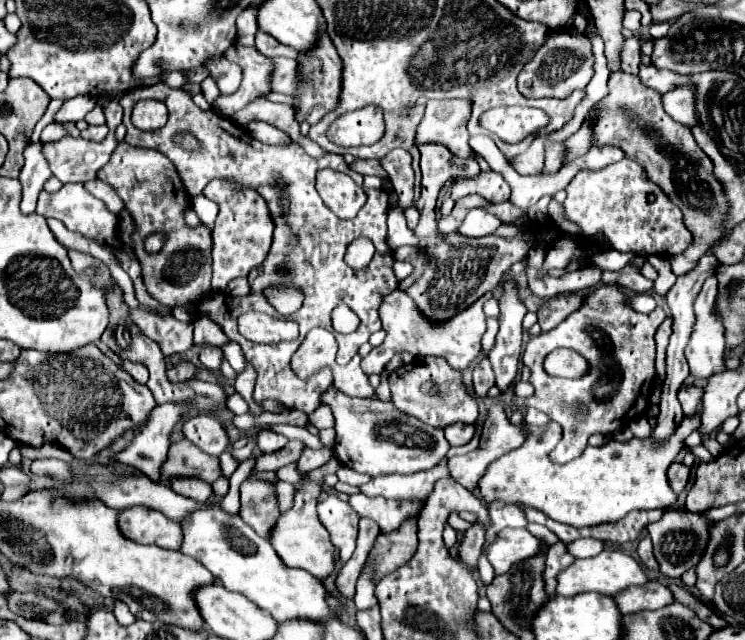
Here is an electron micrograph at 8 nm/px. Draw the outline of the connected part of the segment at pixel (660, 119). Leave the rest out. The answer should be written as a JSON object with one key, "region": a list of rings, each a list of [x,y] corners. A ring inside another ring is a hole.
{"region":[[[610,73],[608,95],[600,99],[592,115],[592,143],[596,147],[612,145],[624,151],[626,159],[632,159],[644,167],[648,179],[652,179],[670,201],[684,213],[684,225],[694,237],[694,243],[680,255],[672,257],[674,275],[684,275],[696,267],[700,255],[716,241],[716,223],[724,215],[724,195],[720,195],[720,183],[712,173],[712,161],[696,145],[690,127],[676,123],[662,109],[660,93],[644,87],[636,75]]]}

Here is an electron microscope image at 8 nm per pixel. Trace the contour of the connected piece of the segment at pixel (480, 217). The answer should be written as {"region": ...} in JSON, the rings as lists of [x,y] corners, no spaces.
{"region":[[[488,205],[472,207],[466,213],[462,225],[458,227],[458,233],[466,235],[466,237],[484,237],[484,235],[494,233],[500,227],[500,223],[502,221],[498,221],[498,217],[490,211]]]}

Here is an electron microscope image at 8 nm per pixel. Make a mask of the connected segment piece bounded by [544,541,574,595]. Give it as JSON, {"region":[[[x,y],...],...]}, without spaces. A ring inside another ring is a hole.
{"region":[[[558,541],[550,545],[548,549],[548,559],[546,559],[546,571],[544,571],[544,581],[546,581],[546,591],[548,595],[554,595],[554,585],[556,585],[556,573],[568,565],[572,565],[574,559],[566,549],[564,541]]]}

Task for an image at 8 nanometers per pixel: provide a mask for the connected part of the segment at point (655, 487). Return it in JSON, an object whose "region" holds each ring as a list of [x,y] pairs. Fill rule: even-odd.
{"region":[[[700,411],[684,417],[676,431],[666,439],[630,439],[626,443],[610,439],[602,447],[586,447],[580,459],[558,465],[550,459],[550,452],[562,438],[559,424],[530,425],[522,423],[526,439],[520,447],[492,461],[478,481],[484,501],[500,499],[504,503],[522,503],[546,513],[550,519],[572,525],[592,527],[622,519],[630,511],[640,509],[666,509],[676,503],[676,493],[670,489],[666,469],[674,463],[684,447],[684,439],[700,427]]]}

